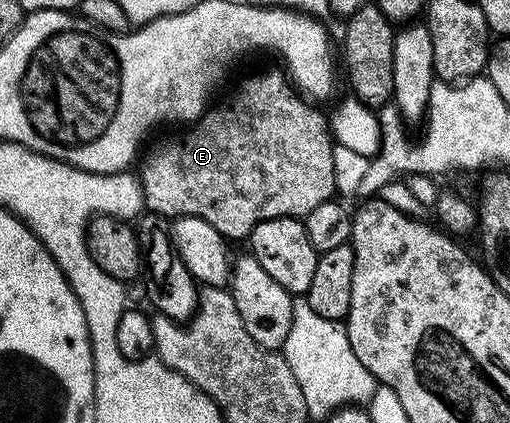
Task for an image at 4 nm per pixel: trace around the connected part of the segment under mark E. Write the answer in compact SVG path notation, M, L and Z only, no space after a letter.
M281 68L250 77L227 105L215 104L183 133L166 137L146 157L140 180L145 208L159 217L195 217L212 223L231 242L249 238L260 223L277 217L305 219L320 203L335 196L333 149L336 144L327 114L299 93Z

